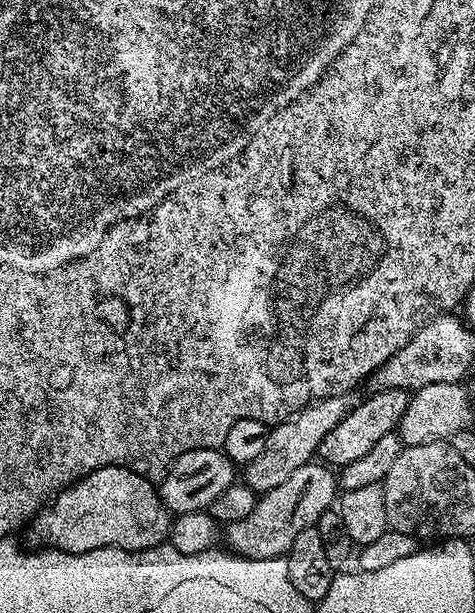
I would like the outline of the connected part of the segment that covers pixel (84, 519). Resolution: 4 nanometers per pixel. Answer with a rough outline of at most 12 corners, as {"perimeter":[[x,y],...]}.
{"perimeter":[[108,464],[33,517],[38,545],[146,552],[170,539],[150,477]]}

